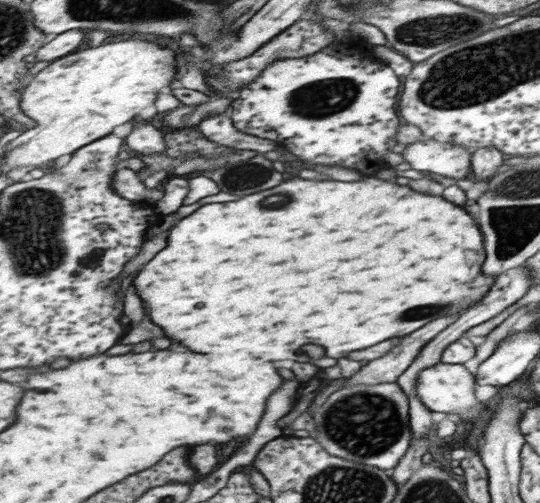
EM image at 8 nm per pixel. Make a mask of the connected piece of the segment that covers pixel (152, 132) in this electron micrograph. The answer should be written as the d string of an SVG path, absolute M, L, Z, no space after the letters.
M135 118L133 128L128 128L124 134L126 149L134 150L139 154L163 153L167 142L162 129L147 124L141 118Z

